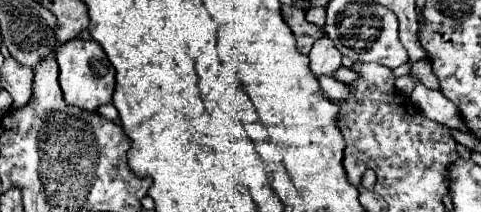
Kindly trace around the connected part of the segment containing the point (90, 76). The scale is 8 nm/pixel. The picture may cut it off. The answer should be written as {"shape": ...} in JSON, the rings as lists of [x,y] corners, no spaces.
{"shape":[[[74,38],[60,44],[56,50],[56,62],[60,66],[60,88],[68,106],[78,106],[88,112],[96,112],[100,106],[110,104],[116,86],[116,70],[110,64],[106,52],[94,40]]]}

